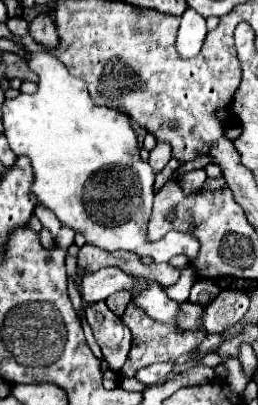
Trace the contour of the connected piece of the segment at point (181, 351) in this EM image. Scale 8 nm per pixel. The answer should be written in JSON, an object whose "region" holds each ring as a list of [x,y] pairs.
{"region":[[[126,307],[124,315],[120,317],[122,323],[132,331],[132,349],[128,353],[126,363],[122,365],[120,371],[116,371],[118,379],[126,379],[126,377],[134,377],[138,369],[148,367],[152,363],[168,363],[168,361],[176,361],[178,357],[190,353],[202,339],[204,339],[204,331],[186,331],[180,333],[178,329],[174,329],[172,325],[162,325],[152,321],[144,311],[140,311],[138,307]]]}

